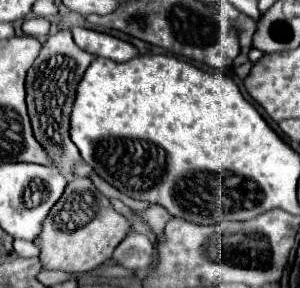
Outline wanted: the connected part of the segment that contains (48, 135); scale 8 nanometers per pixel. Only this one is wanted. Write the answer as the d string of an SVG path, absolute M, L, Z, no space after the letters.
M58 31L56 35L48 37L26 77L26 103L34 137L48 153L52 161L50 165L56 167L64 177L70 177L76 169L76 163L82 161L78 147L70 139L70 113L74 107L78 83L82 81L82 75L90 63L92 55L74 43L70 31Z

